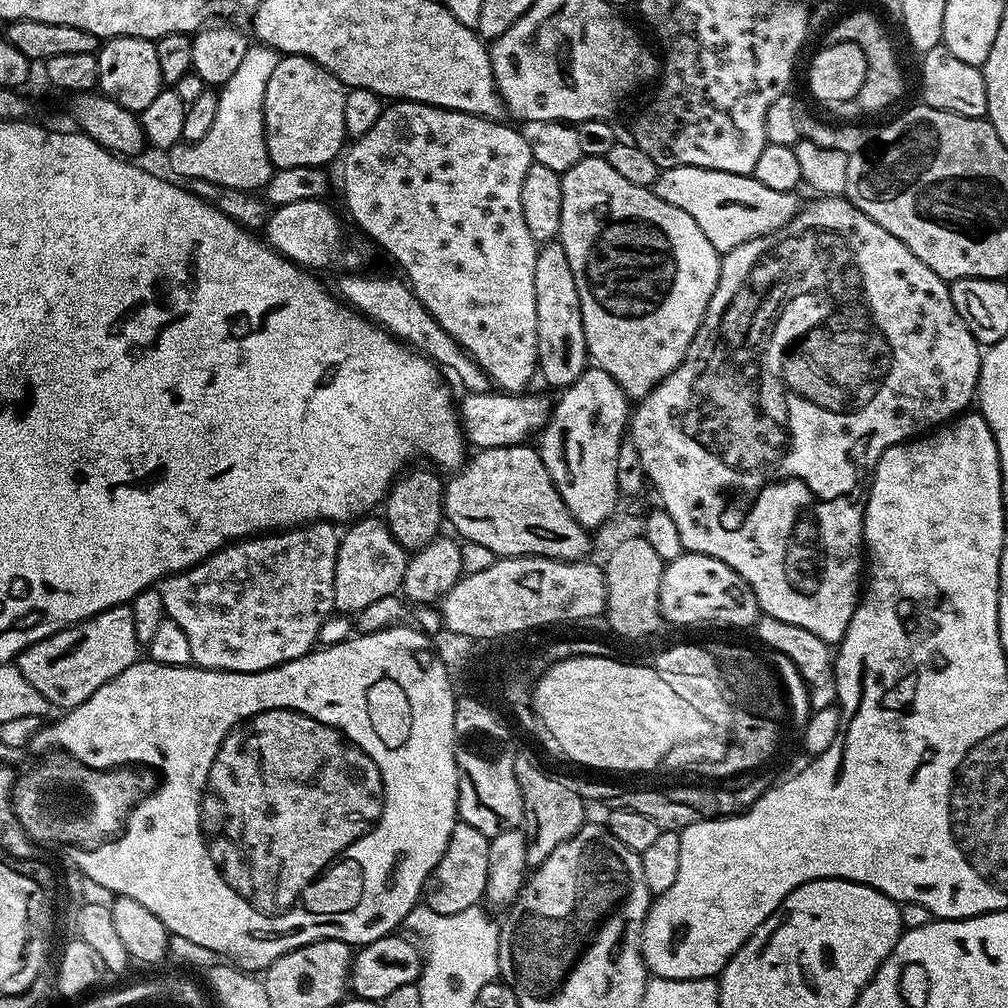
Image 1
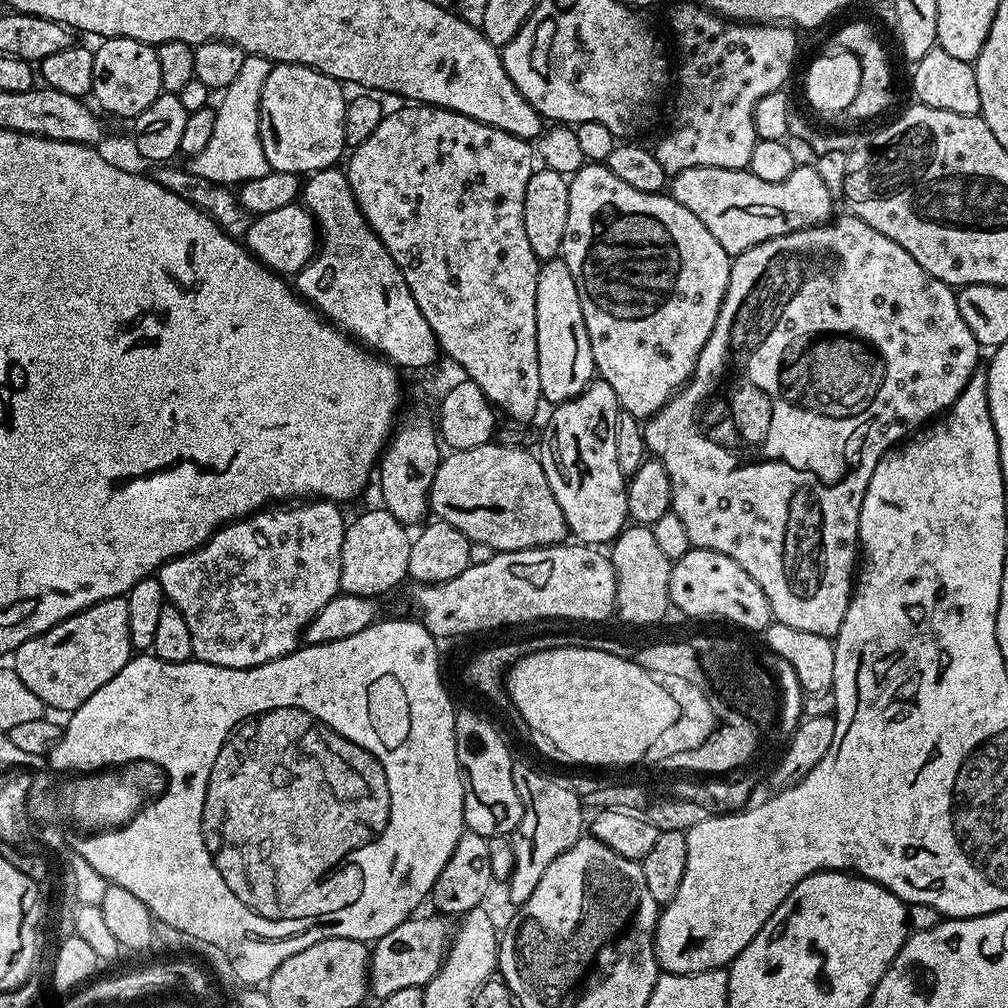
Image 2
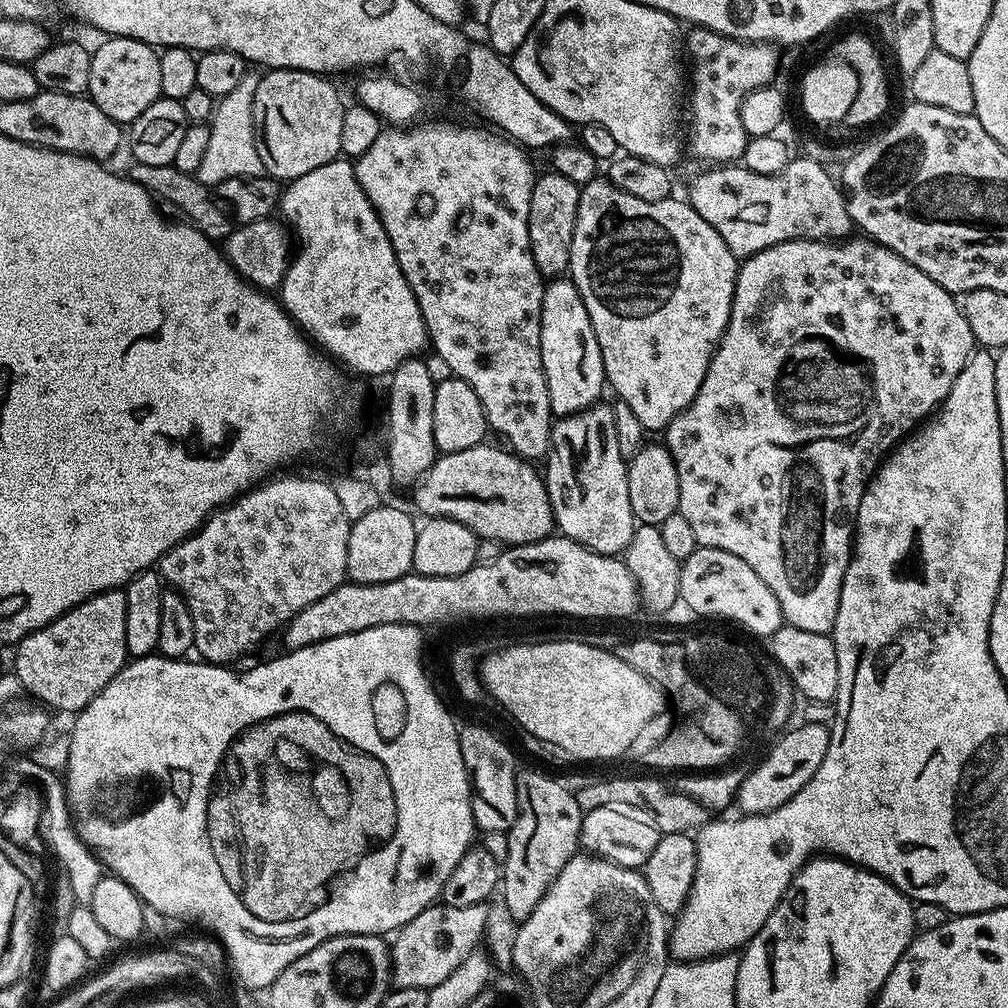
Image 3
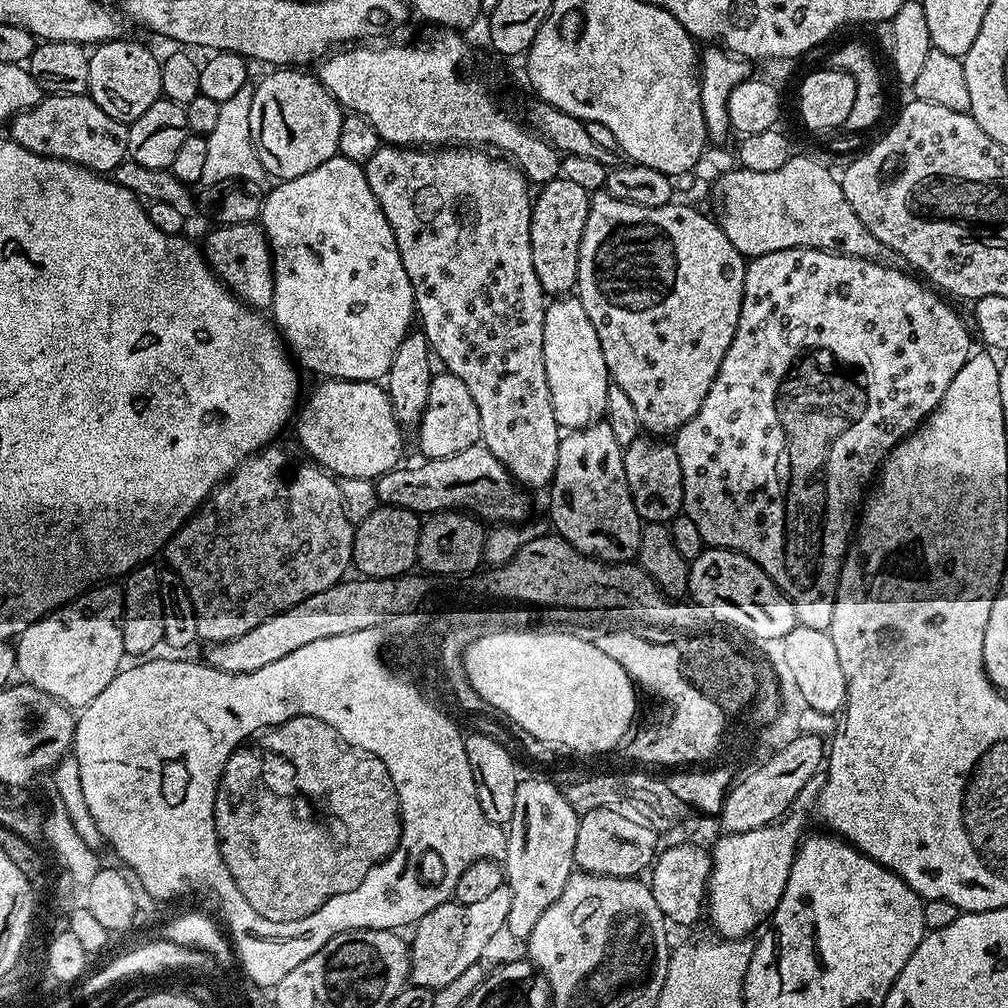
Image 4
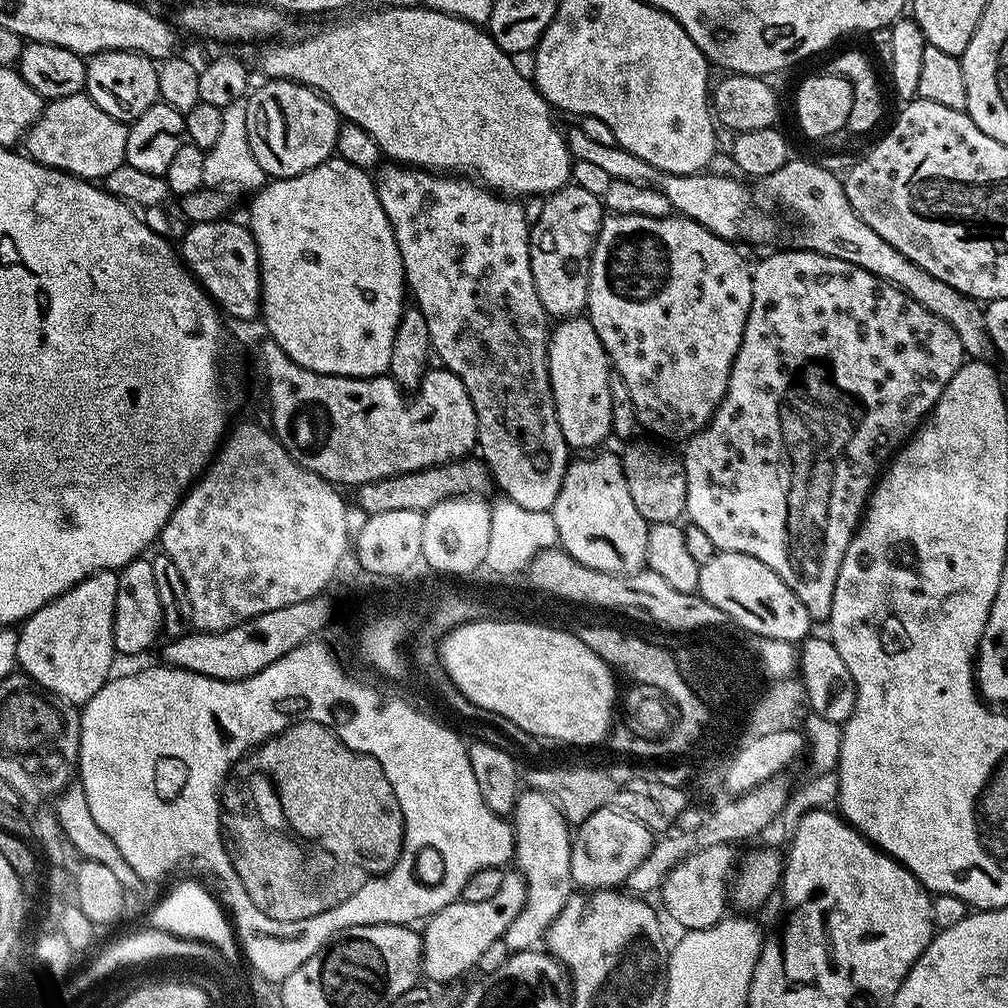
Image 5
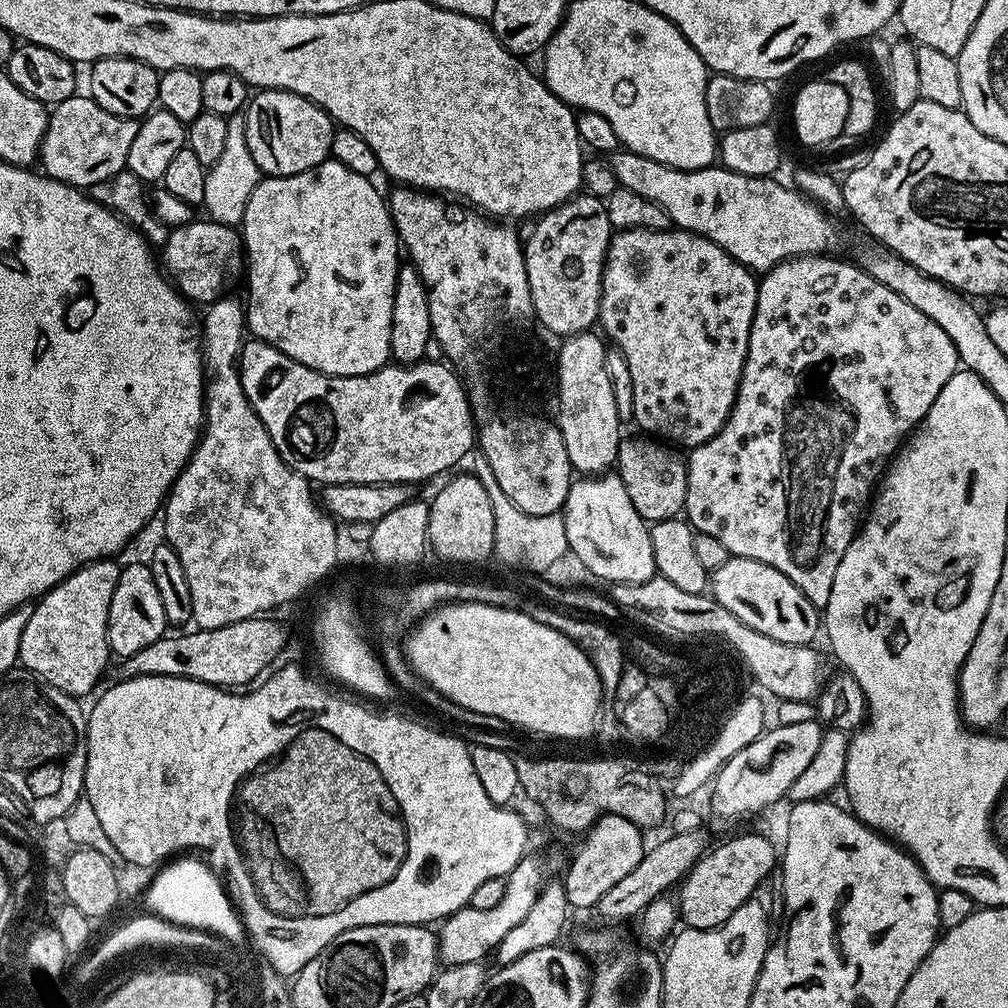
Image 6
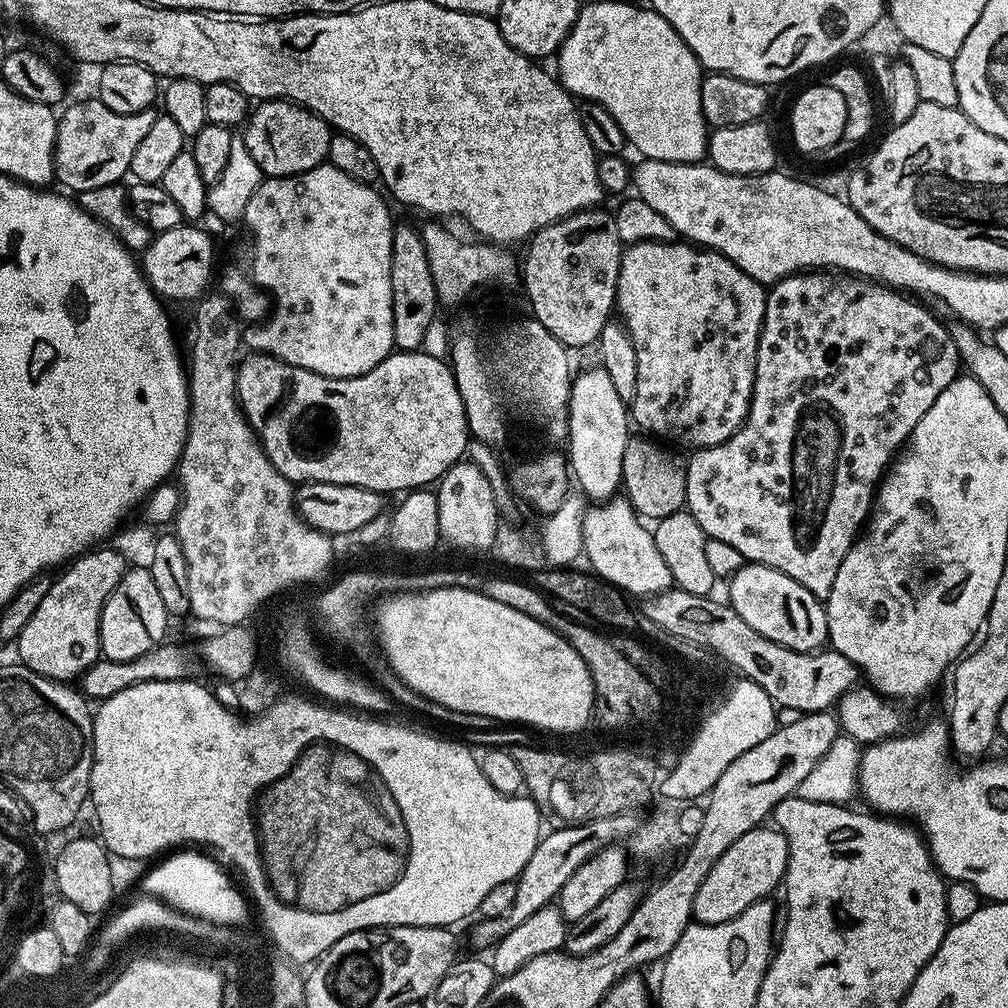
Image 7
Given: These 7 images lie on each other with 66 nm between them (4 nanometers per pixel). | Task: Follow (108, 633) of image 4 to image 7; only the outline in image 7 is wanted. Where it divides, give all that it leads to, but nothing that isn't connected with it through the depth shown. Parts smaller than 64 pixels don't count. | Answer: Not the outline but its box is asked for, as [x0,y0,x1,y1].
[14,546,126,682]

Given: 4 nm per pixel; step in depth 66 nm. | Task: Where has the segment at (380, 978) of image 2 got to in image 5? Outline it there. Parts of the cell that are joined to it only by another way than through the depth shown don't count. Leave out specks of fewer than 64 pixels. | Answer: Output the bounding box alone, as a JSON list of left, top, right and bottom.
[420,870,525,985]

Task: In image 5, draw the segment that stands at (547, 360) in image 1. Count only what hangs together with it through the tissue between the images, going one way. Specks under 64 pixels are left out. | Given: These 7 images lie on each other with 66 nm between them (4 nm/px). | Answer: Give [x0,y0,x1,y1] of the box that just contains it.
[548,314,612,450]

